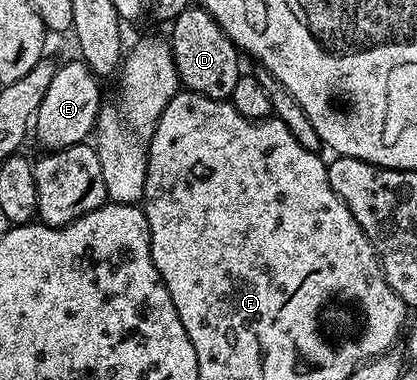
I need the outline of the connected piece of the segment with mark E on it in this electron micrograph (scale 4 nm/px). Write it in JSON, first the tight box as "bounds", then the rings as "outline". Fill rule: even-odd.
{"bounds":[35,60,103,151],"outline":[[[84,60],[67,62],[54,69],[51,84],[37,109],[35,134],[37,142],[46,151],[62,150],[68,146],[80,146],[94,133],[97,117],[103,105],[101,86],[96,74]]]}

